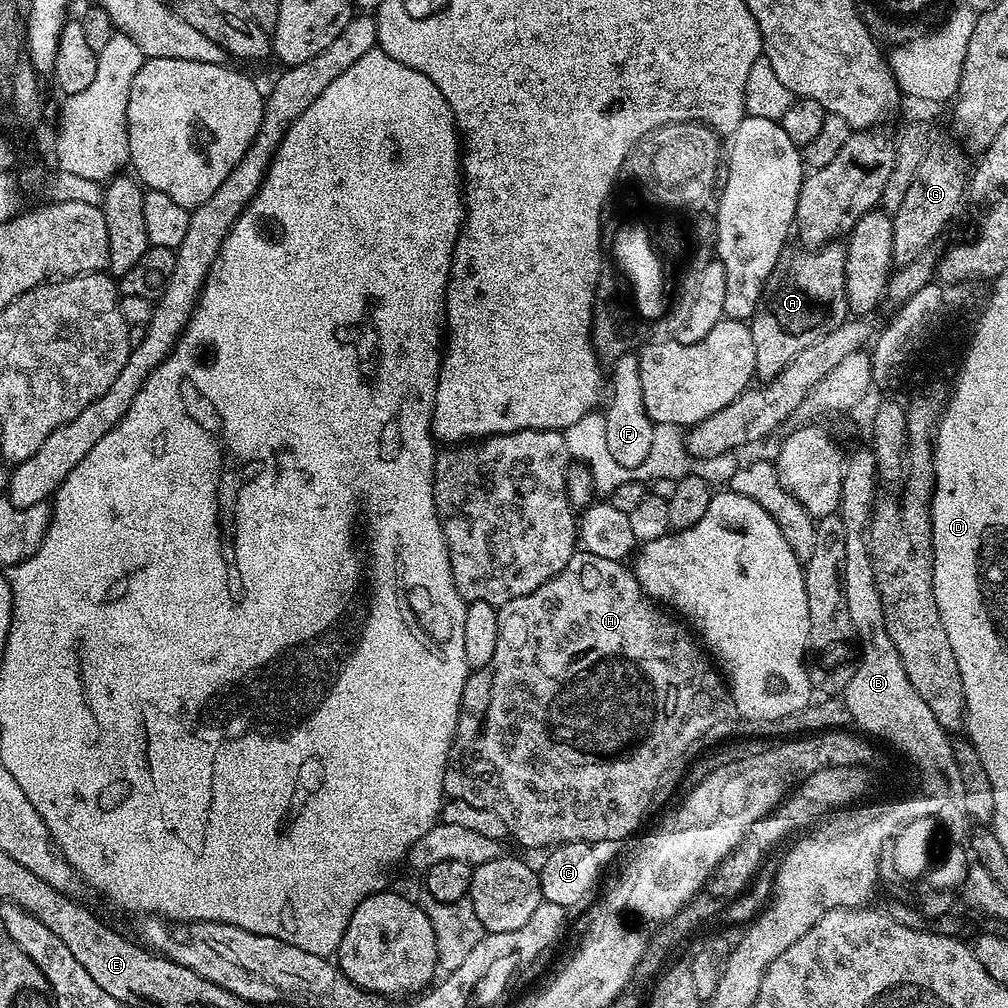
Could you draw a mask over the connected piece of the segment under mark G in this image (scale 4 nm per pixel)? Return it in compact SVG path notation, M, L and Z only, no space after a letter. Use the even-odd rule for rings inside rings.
M939 146L928 149L928 157L922 162L922 166L918 166L918 174L910 185L910 190L906 190L906 198L902 198L902 206L898 206L892 216L893 265L908 264L928 247L935 245L939 241L940 231L951 222L960 203L966 200L970 164L964 161L965 153L960 152L954 148Z

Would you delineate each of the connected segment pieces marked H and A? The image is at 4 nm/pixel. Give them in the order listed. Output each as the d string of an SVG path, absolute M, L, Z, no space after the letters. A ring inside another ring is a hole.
M576 550L566 562L565 568L544 585L538 586L525 597L514 598L500 606L498 646L494 646L494 655L490 662L486 662L486 666L469 671L468 681L462 690L456 733L448 751L448 765L444 771L445 793L453 800L494 811L508 828L508 836L516 839L524 848L547 849L549 846L569 844L575 840L620 840L623 836L630 835L639 826L640 819L647 814L648 807L652 804L652 795L655 794L660 779L667 774L668 767L683 752L690 751L699 740L706 739L719 724L726 723L734 716L732 694L723 675L706 655L705 649L697 643L693 633L683 623L675 624L667 616L667 611L664 613L659 610L664 611L642 590L635 571L627 563L598 558L598 554L583 550Z
M831 242L809 248L792 247L785 247L778 258L750 321L754 334L756 376L761 381L772 380L791 360L798 358L806 346L842 326L850 316L844 273L845 245Z

